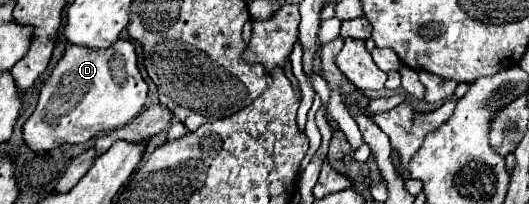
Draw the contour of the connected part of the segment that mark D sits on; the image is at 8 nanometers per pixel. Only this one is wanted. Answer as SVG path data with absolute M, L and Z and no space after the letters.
M126 38L104 50L68 46L64 58L44 82L36 110L24 124L24 142L32 150L88 142L98 132L110 132L134 120L146 102L146 94L148 84L138 70L136 48Z

